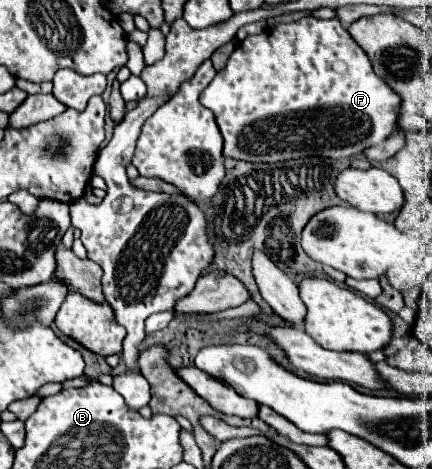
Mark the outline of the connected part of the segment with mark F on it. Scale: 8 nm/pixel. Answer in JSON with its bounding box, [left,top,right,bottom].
[199,16,399,162]

